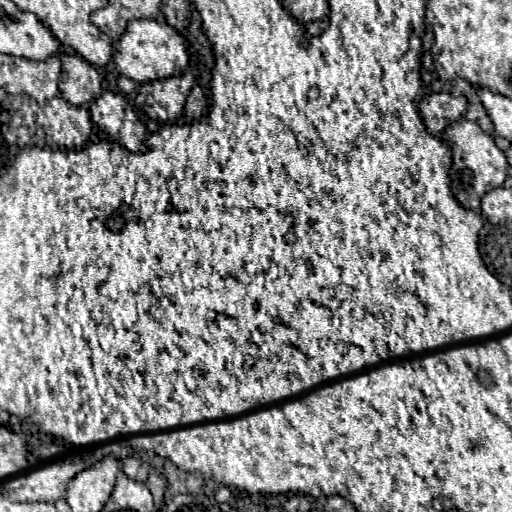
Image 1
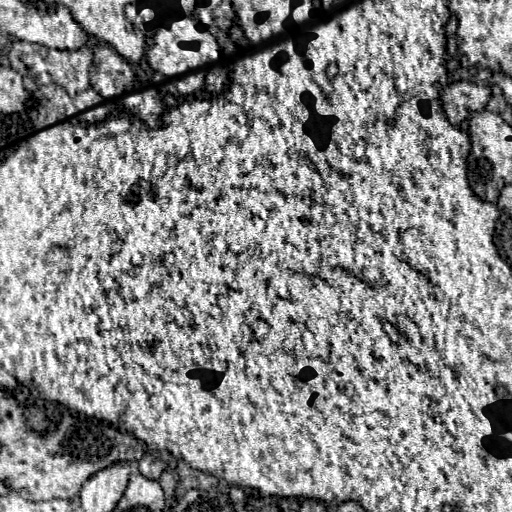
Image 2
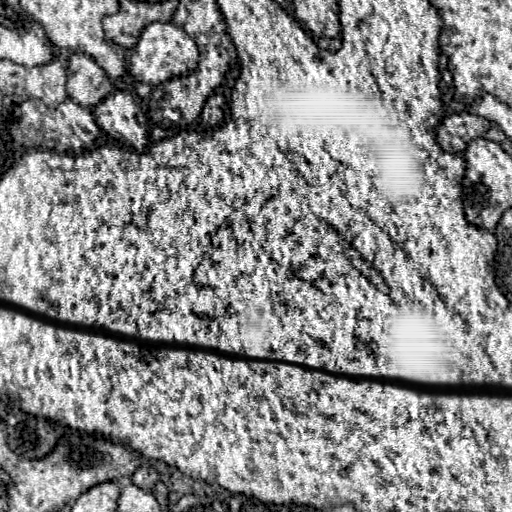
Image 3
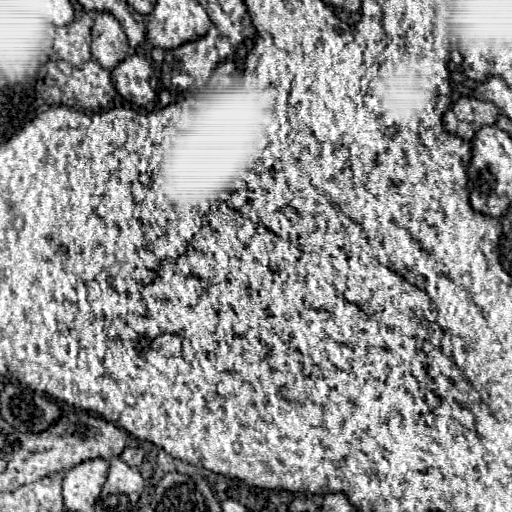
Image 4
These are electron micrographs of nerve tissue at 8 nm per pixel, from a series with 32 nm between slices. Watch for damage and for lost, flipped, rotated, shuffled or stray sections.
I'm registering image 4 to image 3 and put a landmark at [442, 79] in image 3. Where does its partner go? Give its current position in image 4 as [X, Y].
[451, 60]

